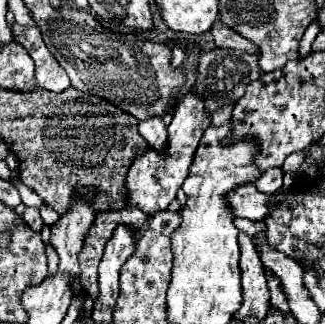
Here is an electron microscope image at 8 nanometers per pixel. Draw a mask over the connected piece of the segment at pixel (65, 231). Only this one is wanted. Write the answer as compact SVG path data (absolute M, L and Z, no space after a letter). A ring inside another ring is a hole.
M81 192L73 208L67 214L63 214L55 226L51 226L51 246L57 250L61 260L59 272L69 272L69 276L73 276L73 296L81 294L81 282L79 282L81 270L79 270L77 254L83 248L85 232L91 228L95 216L97 214L91 208L89 196Z

